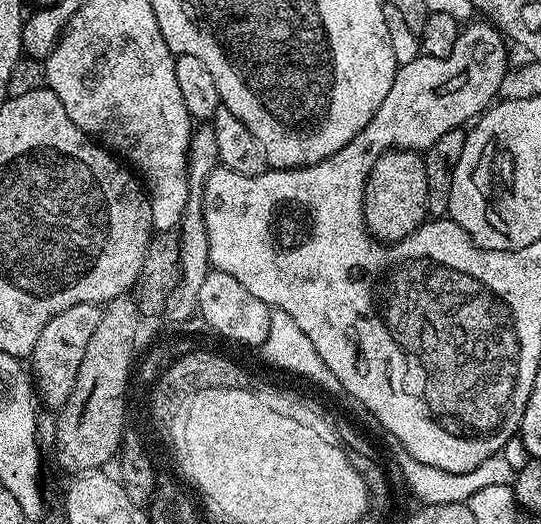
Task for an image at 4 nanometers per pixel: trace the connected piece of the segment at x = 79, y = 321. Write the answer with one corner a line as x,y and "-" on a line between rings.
95,302
74,304
74,308
58,312
58,316
54,316
54,320
50,320
46,328
42,328
42,336
38,336
38,344
34,344
30,355
30,370
34,375
39,397
41,394
45,404
52,409
49,411
59,411
66,404
66,400
70,400
70,392
74,392
74,380
78,380
82,355
86,352
86,344
90,344
90,339
98,328
101,313
101,307

